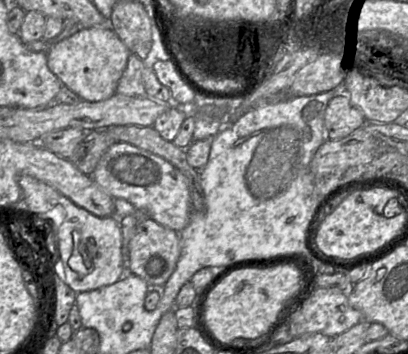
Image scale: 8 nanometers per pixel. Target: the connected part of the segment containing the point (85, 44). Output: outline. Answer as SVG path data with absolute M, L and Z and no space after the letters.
M107 25L83 28L53 44L47 51L48 68L82 100L98 102L116 93L131 52Z

